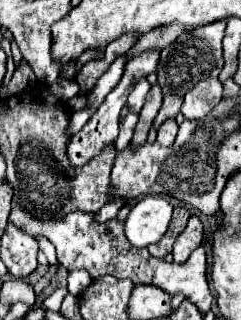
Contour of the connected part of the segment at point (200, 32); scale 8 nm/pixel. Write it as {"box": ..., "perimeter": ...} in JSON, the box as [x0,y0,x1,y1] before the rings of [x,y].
{"box":[157,20,225,96],"perimeter":[[[225,20],[211,22],[207,26],[199,26],[195,30],[183,32],[173,44],[161,50],[161,58],[157,66],[157,80],[163,90],[163,96],[185,96],[203,78],[219,76],[223,68],[223,48],[221,48],[223,32],[225,32]]]}

